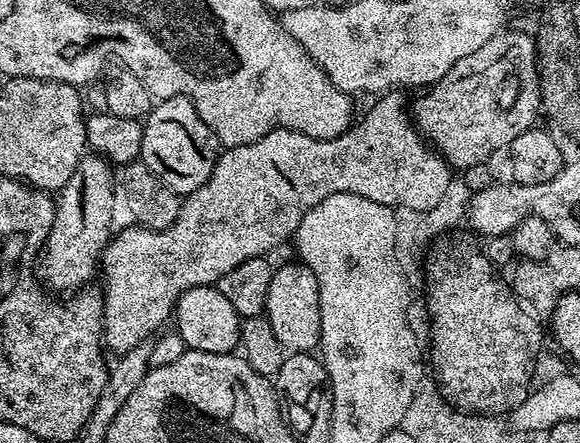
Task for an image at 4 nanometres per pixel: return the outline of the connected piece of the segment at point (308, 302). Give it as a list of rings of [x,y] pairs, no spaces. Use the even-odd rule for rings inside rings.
[[[299,260],[288,262],[285,266],[277,265],[272,272],[270,292],[266,296],[266,317],[274,328],[274,336],[288,352],[312,352],[320,344],[320,285],[312,269]]]

